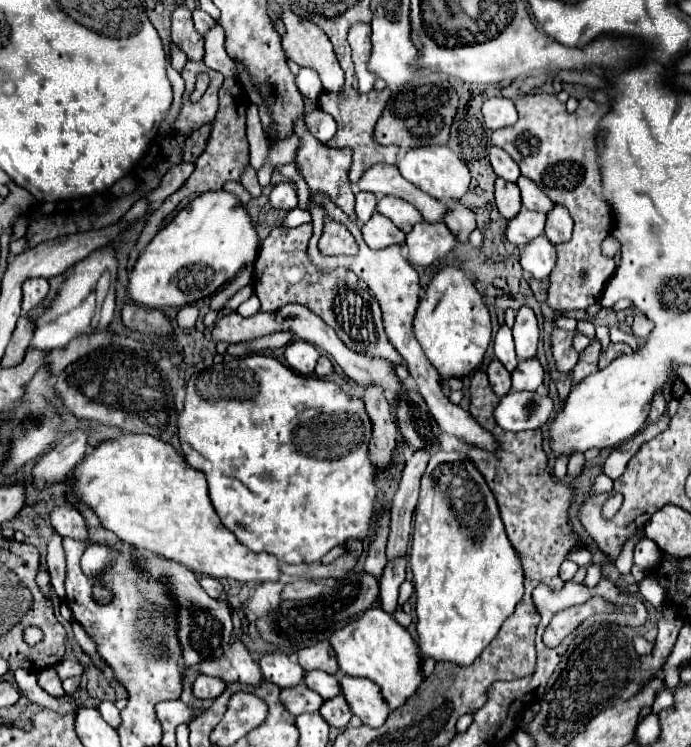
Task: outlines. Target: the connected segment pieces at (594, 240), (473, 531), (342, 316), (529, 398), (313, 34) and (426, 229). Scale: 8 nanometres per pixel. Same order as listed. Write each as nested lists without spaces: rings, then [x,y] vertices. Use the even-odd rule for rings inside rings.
[[[530,92],[524,96],[516,98],[516,110],[520,114],[518,122],[514,126],[506,126],[506,128],[498,128],[492,132],[492,144],[500,146],[502,150],[506,150],[520,166],[522,176],[530,178],[532,182],[538,184],[538,188],[554,202],[554,204],[562,204],[570,210],[570,216],[574,218],[574,234],[572,240],[556,246],[558,252],[558,264],[554,268],[554,272],[550,274],[550,286],[548,286],[548,298],[546,304],[554,310],[554,312],[572,312],[572,310],[580,310],[580,308],[588,308],[596,302],[600,302],[602,290],[606,286],[606,280],[612,276],[616,264],[610,258],[604,258],[600,254],[600,244],[602,240],[610,234],[612,230],[612,212],[606,204],[606,200],[602,200],[600,194],[600,172],[598,172],[598,162],[596,162],[596,128],[598,128],[598,120],[608,112],[608,106],[604,104],[596,104],[590,98],[582,98],[580,106],[574,114],[566,112],[566,106],[560,104],[556,100],[554,94],[548,92]]]
[[[434,452],[422,476],[410,566],[416,580],[418,646],[424,656],[472,664],[522,598],[518,556],[504,532],[494,494],[466,452]]]
[[[300,224],[296,228],[278,226],[260,242],[258,258],[254,262],[254,292],[262,302],[262,310],[274,312],[288,302],[298,302],[330,324],[348,348],[400,364],[402,356],[388,342],[378,300],[370,292],[368,284],[344,266],[334,268],[332,274],[320,272],[318,266],[308,258],[310,234],[312,224]]]
[[[510,392],[500,400],[494,416],[504,430],[536,430],[548,422],[552,406],[550,396],[538,392]]]
[[[280,6],[280,20],[284,22],[284,28],[286,28],[286,34],[282,34],[282,48],[284,48],[286,56],[290,60],[294,60],[298,66],[310,66],[310,68],[314,68],[320,74],[324,90],[330,90],[330,92],[342,90],[344,72],[342,72],[340,64],[338,64],[336,54],[334,54],[332,42],[328,40],[328,36],[324,34],[324,30],[318,24],[296,16],[294,12],[290,12],[288,6]]]
[[[418,222],[412,232],[406,234],[406,246],[410,250],[410,264],[430,266],[454,250],[456,238],[444,222]]]

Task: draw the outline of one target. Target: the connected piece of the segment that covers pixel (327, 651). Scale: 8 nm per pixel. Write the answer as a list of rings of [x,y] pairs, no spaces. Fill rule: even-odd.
[[[328,642],[298,650],[298,662],[302,664],[302,668],[306,672],[308,670],[324,670],[328,674],[338,672],[338,660],[336,660],[336,654]]]

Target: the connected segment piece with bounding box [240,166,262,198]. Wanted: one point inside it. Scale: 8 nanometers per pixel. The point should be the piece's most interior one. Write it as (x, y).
(249, 181)

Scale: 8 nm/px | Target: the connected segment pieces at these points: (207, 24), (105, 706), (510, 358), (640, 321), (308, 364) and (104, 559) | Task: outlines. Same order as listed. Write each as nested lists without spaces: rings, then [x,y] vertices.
[[[200,8],[194,10],[194,28],[200,30],[200,34],[206,34],[206,32],[208,32],[210,28],[214,28],[214,26],[216,26],[216,22],[214,22],[214,18],[212,18],[210,14],[202,12]]]
[[[102,702],[102,704],[98,706],[98,710],[100,710],[102,718],[104,718],[112,728],[118,728],[118,726],[120,726],[120,710],[118,710],[112,702]]]
[[[500,326],[496,338],[494,338],[494,352],[496,358],[506,366],[508,372],[512,372],[518,364],[516,352],[514,352],[514,340],[512,340],[512,330],[508,326]]]
[[[636,314],[634,316],[634,324],[632,324],[632,334],[634,336],[646,338],[650,334],[650,328],[652,328],[652,324],[650,324],[650,320],[646,320],[644,314]]]
[[[292,340],[288,346],[286,346],[286,362],[290,368],[294,368],[296,372],[300,374],[312,374],[314,372],[314,366],[320,358],[320,352],[316,350],[314,344],[306,342],[306,340]]]
[[[92,544],[92,546],[88,546],[88,550],[82,556],[82,570],[90,576],[98,576],[110,564],[110,560],[114,556],[116,556],[116,552],[112,552],[110,548]]]

